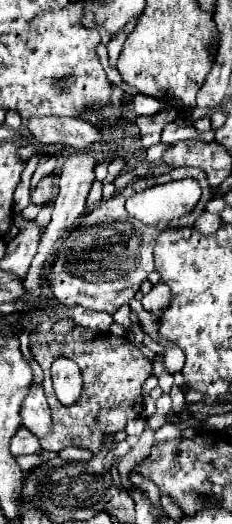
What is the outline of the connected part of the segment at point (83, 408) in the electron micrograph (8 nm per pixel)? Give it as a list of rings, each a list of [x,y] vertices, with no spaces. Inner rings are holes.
[[[75,326],[67,334],[34,333],[30,337],[30,349],[37,363],[43,367],[45,379],[45,395],[51,407],[53,417],[53,433],[49,437],[39,439],[41,449],[45,451],[61,451],[69,445],[85,447],[99,455],[103,451],[105,433],[117,433],[125,429],[127,421],[141,417],[143,413],[143,393],[141,385],[147,377],[151,377],[151,359],[145,357],[131,341],[125,337],[115,337],[111,333],[97,333],[81,326]],[[55,357],[72,359],[81,368],[83,375],[83,393],[75,401],[75,405],[65,407],[53,391],[51,385],[51,363]]]

